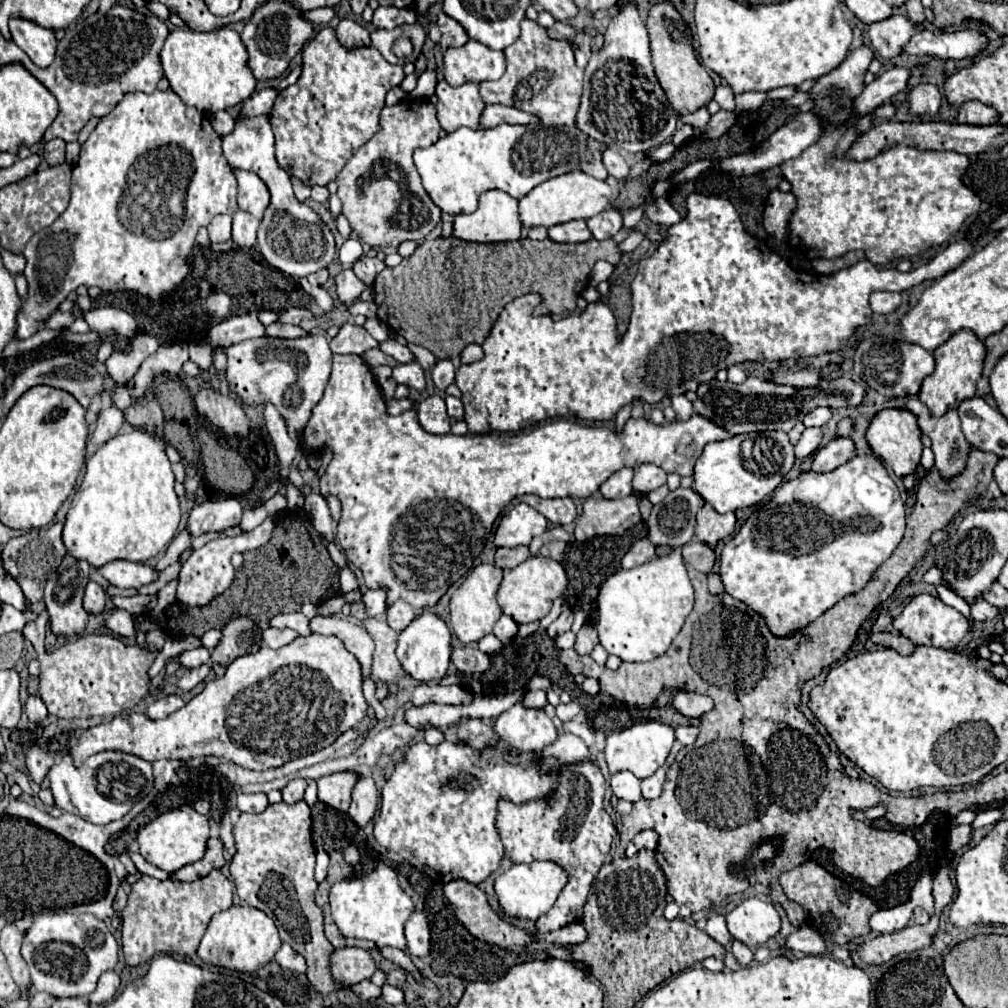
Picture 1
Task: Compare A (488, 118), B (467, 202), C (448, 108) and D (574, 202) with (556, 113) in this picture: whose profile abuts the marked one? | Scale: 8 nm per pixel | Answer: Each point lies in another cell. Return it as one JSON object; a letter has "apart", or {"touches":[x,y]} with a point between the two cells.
{"A":{"touches":[517,107]},"B":{"touches":[557,126]},"C":{"touches":[480,95]},"D":"apart"}

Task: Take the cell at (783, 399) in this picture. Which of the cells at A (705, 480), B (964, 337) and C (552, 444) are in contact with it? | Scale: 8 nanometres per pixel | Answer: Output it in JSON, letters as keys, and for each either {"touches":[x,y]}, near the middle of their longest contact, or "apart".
{"A":{"touches":[760,431]},"B":"apart","C":{"touches":[714,422]}}

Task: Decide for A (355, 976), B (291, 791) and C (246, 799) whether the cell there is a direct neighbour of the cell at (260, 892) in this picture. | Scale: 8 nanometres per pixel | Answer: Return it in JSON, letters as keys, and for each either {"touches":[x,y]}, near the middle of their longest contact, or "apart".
{"A":{"touches":[330,969]},"B":{"touches":[292,804]},"C":{"touches":[255,812]}}

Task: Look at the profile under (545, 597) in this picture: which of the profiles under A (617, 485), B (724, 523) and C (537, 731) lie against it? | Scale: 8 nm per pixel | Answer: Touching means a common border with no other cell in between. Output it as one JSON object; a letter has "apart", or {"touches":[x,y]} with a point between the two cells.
{"A":"apart","B":"apart","C":"apart"}

